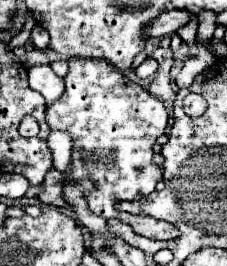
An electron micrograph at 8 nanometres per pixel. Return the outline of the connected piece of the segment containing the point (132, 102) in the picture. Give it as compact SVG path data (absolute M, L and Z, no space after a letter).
M70 57L68 59L70 71L64 77L66 89L58 101L54 101L46 109L46 123L50 129L62 129L68 131L72 137L72 173L70 179L80 183L82 193L86 197L86 203L92 213L104 219L120 219L124 223L130 223L134 233L152 240L174 240L180 236L176 226L153 217L137 216L118 213L116 203L118 199L138 199L142 195L148 195L156 189L156 183L162 181L160 169L152 163L152 145L154 141L164 135L164 129L168 125L168 113L160 99L154 99L146 89L142 89L138 83L130 81L120 71L112 69L106 61L90 59L90 57Z

